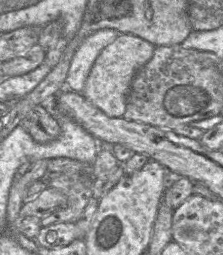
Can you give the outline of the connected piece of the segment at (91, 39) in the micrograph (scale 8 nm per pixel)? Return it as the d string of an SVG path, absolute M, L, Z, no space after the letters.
M101 29L84 39L75 51L70 63L66 88L74 92L81 93L89 72L100 54L100 52L110 43L112 43L120 32L114 29Z

